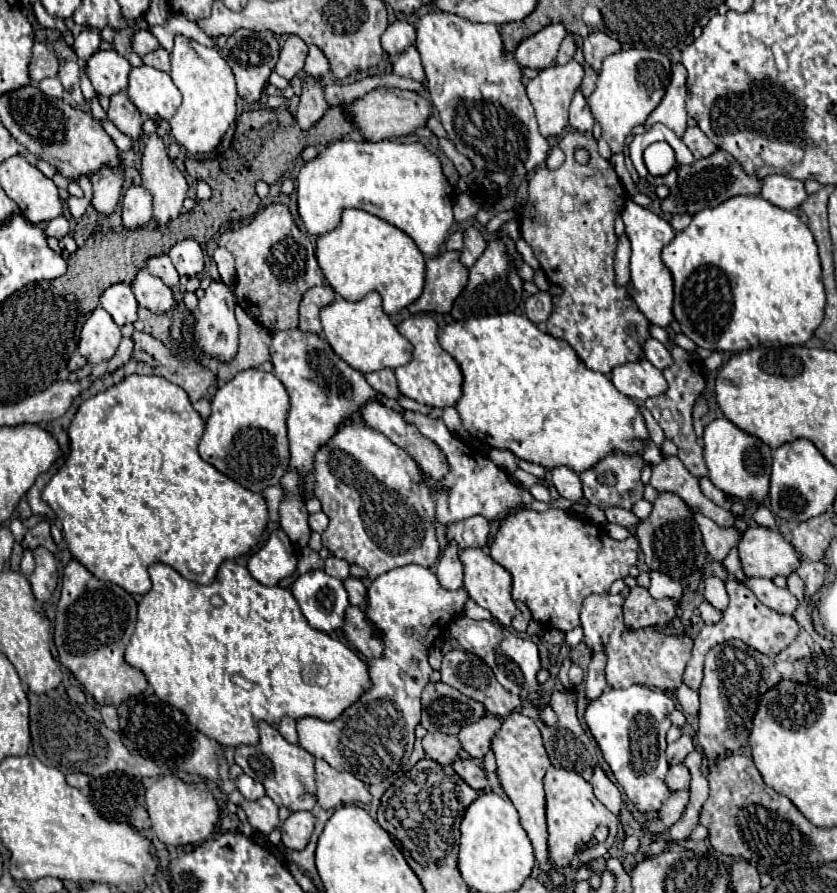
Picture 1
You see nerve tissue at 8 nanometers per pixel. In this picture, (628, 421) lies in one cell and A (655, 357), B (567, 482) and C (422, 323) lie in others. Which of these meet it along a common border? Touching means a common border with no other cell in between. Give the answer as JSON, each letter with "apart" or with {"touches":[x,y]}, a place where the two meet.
{"A":"apart","B":{"touches":[566,466]},"C":{"touches":[455,361]}}

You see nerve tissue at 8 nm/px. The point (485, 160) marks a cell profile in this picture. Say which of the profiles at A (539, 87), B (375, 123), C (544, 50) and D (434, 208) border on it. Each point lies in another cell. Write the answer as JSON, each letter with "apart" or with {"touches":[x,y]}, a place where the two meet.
{"A":{"touches":[534,111]},"B":{"touches":[432,103]},"C":{"touches":[516,61]},"D":"apart"}

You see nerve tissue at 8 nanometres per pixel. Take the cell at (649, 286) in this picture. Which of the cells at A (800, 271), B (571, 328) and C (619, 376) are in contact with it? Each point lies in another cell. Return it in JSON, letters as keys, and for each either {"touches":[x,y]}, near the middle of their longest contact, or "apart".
{"A":{"touches":[670,274]},"B":{"touches":[639,310]},"C":"apart"}

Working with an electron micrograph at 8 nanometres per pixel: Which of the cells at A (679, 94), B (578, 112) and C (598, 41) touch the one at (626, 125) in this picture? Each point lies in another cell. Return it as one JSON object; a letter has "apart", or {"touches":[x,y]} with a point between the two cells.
{"A":{"touches":[662,95]},"B":{"touches":[590,110]},"C":{"touches":[607,56]}}

